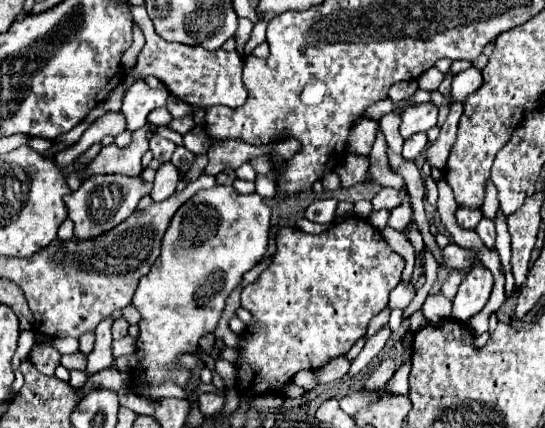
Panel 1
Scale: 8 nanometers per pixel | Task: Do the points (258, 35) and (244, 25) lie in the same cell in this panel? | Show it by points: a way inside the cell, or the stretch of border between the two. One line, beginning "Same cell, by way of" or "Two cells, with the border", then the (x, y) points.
Two cells, with the border (246, 54), (245, 47), (248, 43), (248, 40), (250, 40), (250, 36), (252, 35), (254, 24)

